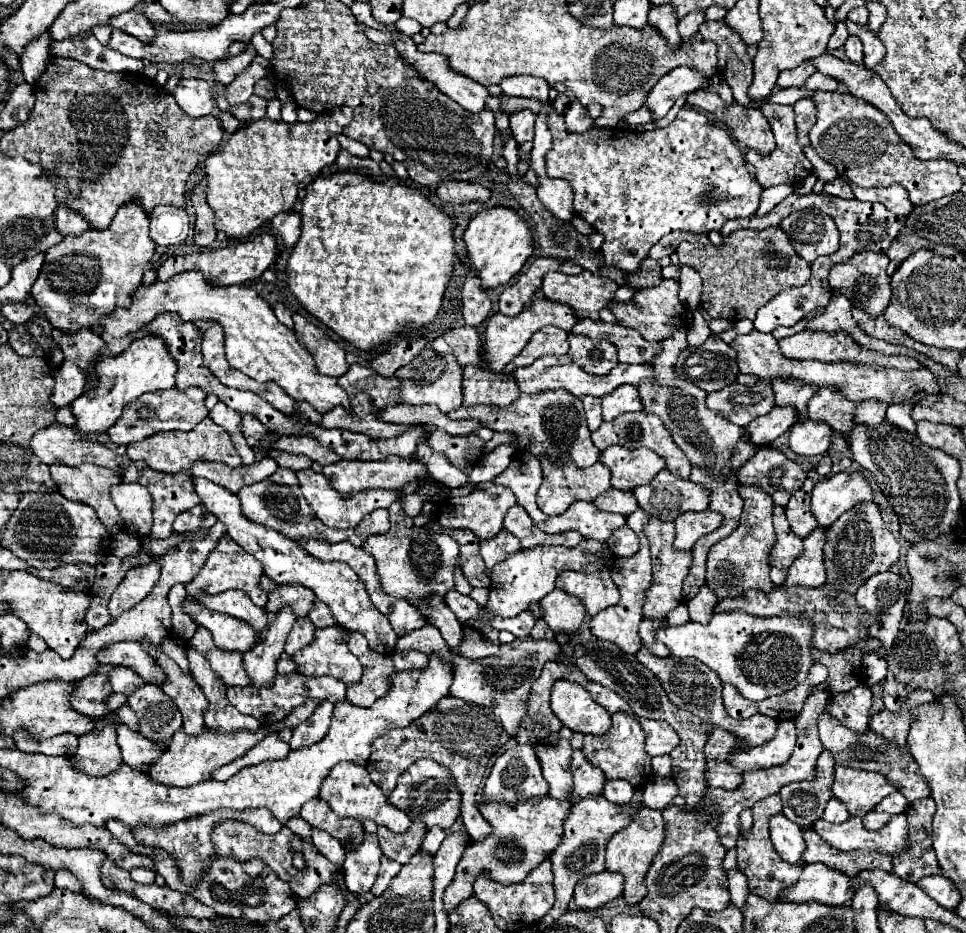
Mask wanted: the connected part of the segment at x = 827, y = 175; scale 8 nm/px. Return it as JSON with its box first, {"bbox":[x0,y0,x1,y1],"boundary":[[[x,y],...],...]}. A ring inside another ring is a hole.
{"bbox":[804,146,838,184],"boundary":[[[810,146],[804,150],[804,154],[808,156],[808,160],[812,162],[812,166],[814,166],[814,172],[816,172],[816,176],[820,178],[820,180],[824,180],[826,184],[828,182],[834,182],[836,178],[838,178],[838,172],[836,172],[836,168],[832,166],[832,164],[828,164],[828,162],[824,162]]]}

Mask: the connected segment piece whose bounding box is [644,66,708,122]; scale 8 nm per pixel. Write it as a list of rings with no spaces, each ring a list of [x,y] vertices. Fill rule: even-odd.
[[[680,66],[680,68],[672,70],[672,72],[664,74],[658,80],[658,84],[652,86],[652,92],[648,92],[648,96],[644,100],[644,106],[650,108],[652,120],[658,122],[668,114],[668,110],[678,100],[678,96],[694,92],[694,90],[706,86],[706,84],[708,84],[706,76],[702,76],[694,68]]]

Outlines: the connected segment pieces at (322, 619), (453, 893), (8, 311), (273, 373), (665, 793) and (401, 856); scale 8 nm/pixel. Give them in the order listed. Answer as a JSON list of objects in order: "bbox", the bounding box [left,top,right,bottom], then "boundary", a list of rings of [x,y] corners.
[{"bbox":[308,600,338,628],"boundary":[[[316,600],[314,602],[314,606],[312,606],[312,610],[308,612],[308,618],[312,620],[312,624],[316,626],[316,628],[328,628],[328,626],[338,626],[336,624],[336,620],[334,620],[334,616],[330,614],[330,610],[328,610],[328,606],[324,604],[324,602],[320,602],[320,600]]]},{"bbox":[444,796,570,912],"boundary":[[[550,796],[518,802],[518,806],[506,804],[506,802],[480,802],[478,804],[480,814],[492,824],[492,836],[488,836],[482,842],[472,842],[458,862],[454,882],[444,892],[444,908],[450,912],[454,906],[458,906],[464,898],[472,896],[472,884],[476,876],[484,870],[490,872],[492,880],[500,880],[502,884],[514,884],[522,882],[526,874],[542,862],[558,844],[562,838],[562,822],[570,810],[570,804],[566,800],[556,800]]]},{"bbox":[2,298,40,324],"boundary":[[[30,298],[30,302],[24,306],[24,304],[12,304],[12,302],[8,302],[8,304],[4,304],[2,306],[2,314],[10,320],[10,322],[14,322],[14,324],[22,324],[22,322],[28,322],[30,320],[30,314],[36,314],[36,312],[40,312],[38,310],[38,306],[34,304],[34,298]]]},{"bbox":[98,270,348,412],"boundary":[[[196,270],[176,274],[166,282],[154,282],[148,288],[138,288],[132,296],[130,308],[118,308],[114,314],[104,316],[100,320],[98,334],[106,342],[106,350],[102,356],[116,356],[128,348],[128,344],[140,336],[146,336],[144,326],[154,320],[162,312],[176,312],[182,320],[198,322],[198,320],[214,320],[224,326],[226,334],[226,356],[232,368],[244,372],[246,376],[268,382],[274,380],[280,384],[294,400],[310,402],[318,412],[326,412],[334,406],[348,408],[346,392],[336,384],[336,378],[322,376],[308,350],[300,346],[294,330],[280,324],[274,316],[274,310],[262,300],[252,288],[246,286],[210,286],[204,276]]]},{"bbox":[640,776,678,810],"boundary":[[[670,776],[658,778],[658,780],[650,782],[650,784],[646,784],[640,792],[642,792],[644,804],[650,806],[650,808],[658,808],[658,810],[670,806],[672,798],[678,794],[676,784],[674,784],[674,780]]]},{"bbox":[376,824,426,864],"boundary":[[[412,824],[408,828],[408,832],[404,832],[404,834],[392,834],[388,828],[378,826],[376,834],[378,834],[378,842],[380,842],[384,856],[388,856],[400,864],[406,864],[410,860],[410,856],[420,850],[420,844],[426,836],[426,828],[424,828],[424,824]]]}]

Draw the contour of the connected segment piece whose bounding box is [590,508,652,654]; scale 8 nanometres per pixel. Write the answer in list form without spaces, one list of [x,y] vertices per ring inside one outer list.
[[[638,508],[636,512],[632,512],[630,516],[626,516],[626,526],[632,528],[636,532],[636,536],[640,538],[640,550],[630,556],[630,558],[616,558],[614,566],[610,570],[612,580],[616,582],[618,590],[620,590],[620,602],[616,606],[610,606],[602,612],[598,612],[592,620],[590,620],[590,630],[596,638],[600,640],[610,640],[616,646],[620,646],[624,652],[628,654],[636,654],[640,650],[640,636],[638,636],[638,626],[642,622],[642,604],[644,604],[644,592],[648,590],[650,582],[652,582],[652,562],[650,562],[650,550],[648,550],[648,538],[644,536],[644,526],[648,524],[650,516],[648,512],[644,512],[642,508]]]

